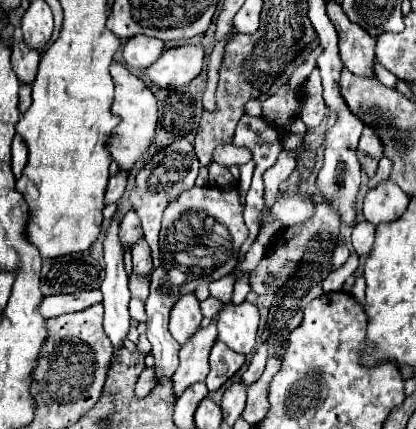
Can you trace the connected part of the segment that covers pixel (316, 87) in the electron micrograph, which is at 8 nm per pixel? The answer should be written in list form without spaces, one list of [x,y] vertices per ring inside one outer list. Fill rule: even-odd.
[[[318,69],[312,71],[308,81],[300,89],[300,119],[306,123],[306,127],[312,131],[316,129],[322,119],[326,117],[326,103],[322,99],[322,83],[320,83],[320,73]]]

